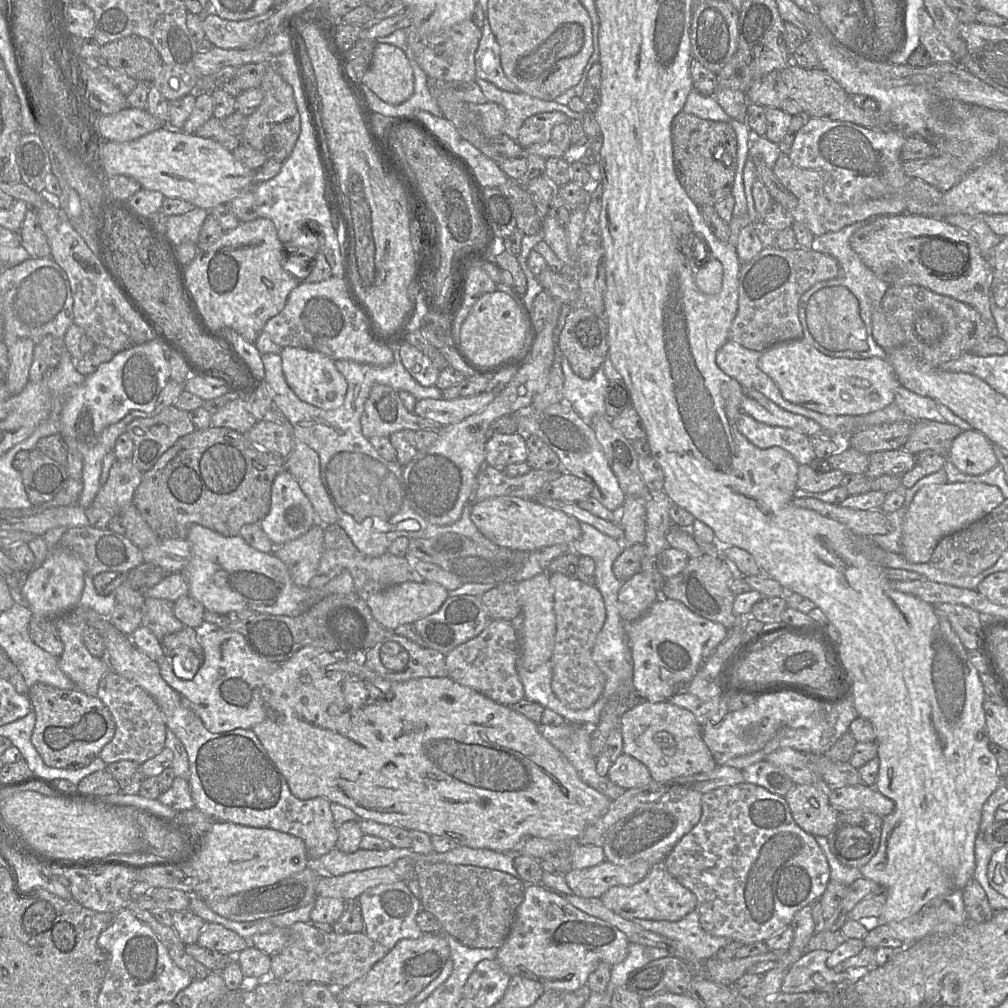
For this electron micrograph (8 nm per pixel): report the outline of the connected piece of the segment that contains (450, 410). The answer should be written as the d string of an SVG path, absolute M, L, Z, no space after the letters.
M483 391L479 394L446 399L421 399L416 402L414 412L428 420L439 423L442 426L453 424L481 411L497 394Z

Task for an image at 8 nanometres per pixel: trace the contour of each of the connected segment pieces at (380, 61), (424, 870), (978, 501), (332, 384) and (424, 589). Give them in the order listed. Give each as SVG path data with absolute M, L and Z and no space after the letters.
M376 43L362 84L388 104L408 100L414 92L414 74L405 52L391 44Z
M416 863L415 878L417 879L421 889L421 907L422 910L433 914L442 926L442 931L451 935L463 945L470 948L496 948L498 949L507 938L518 906L522 903L527 886L519 877L510 875L500 870L489 869L484 867L476 867L471 865L460 865L451 863Z
M945 483L923 486L915 494L904 517L901 535L901 555L910 563L929 563L937 543L945 536L963 530L982 519L1004 500L1001 490L983 483Z
M284 347L281 359L286 382L302 402L322 411L332 411L343 403L348 387L347 381L331 358L317 351Z
M407 581L371 595L366 599L366 602L375 620L386 630L393 631L400 625L414 623L415 621L436 612L447 598L448 591L439 583L431 581L421 583Z

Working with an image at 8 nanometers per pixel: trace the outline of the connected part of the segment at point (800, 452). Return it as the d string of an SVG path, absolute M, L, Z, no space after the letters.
M744 412L737 418L737 428L756 447L781 447L789 452L799 465L809 465L816 458L813 438L796 430L758 422Z

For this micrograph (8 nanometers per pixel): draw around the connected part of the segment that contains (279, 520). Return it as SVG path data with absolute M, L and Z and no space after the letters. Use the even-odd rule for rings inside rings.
M287 470L278 474L271 488L271 505L268 514L260 521L261 528L275 547L281 546L306 533L315 524L317 517L307 496L296 479Z

